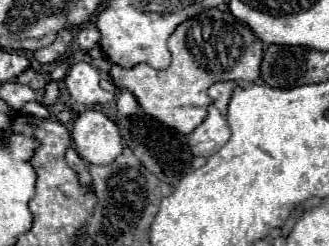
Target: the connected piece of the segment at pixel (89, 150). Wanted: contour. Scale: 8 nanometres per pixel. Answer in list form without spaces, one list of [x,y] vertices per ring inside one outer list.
[[[101,111],[81,113],[71,127],[75,151],[87,163],[111,163],[121,151],[121,135],[117,125]]]

